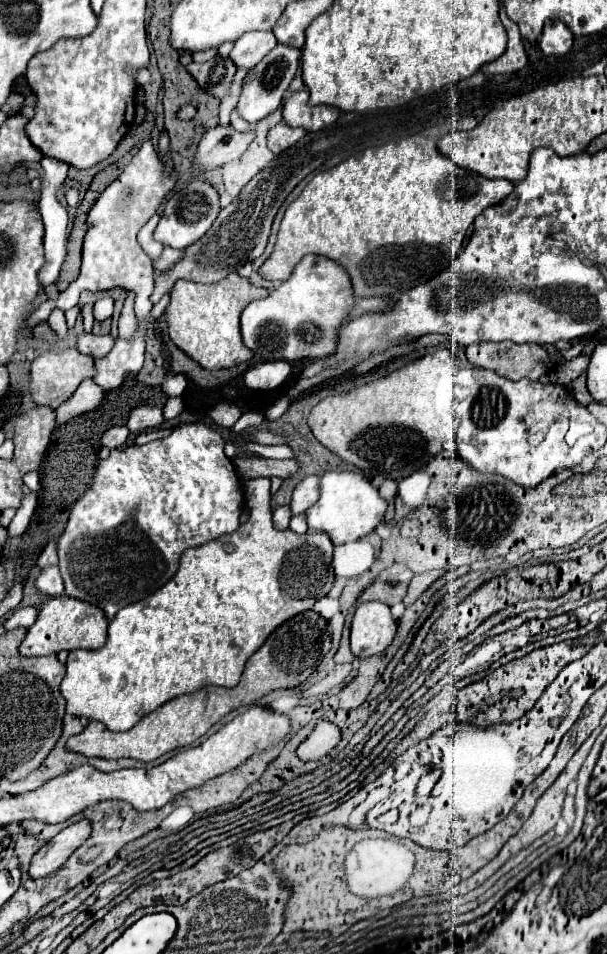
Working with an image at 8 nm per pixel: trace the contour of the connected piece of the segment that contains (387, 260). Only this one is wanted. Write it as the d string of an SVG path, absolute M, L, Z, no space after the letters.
M467 116L467 118L461 118L461 120L455 120L451 126L433 126L433 128L427 128L427 134L421 132L421 134L415 134L415 136L409 136L409 138L401 138L399 142L389 142L389 144L383 144L383 146L375 146L375 148L367 148L363 154L358 156L351 156L337 164L335 168L331 170L325 170L325 172L319 172L307 186L305 190L301 192L301 196L291 202L285 210L285 216L283 216L283 222L281 222L281 228L279 228L279 234L277 234L277 242L275 242L275 248L271 252L271 256L263 262L263 266L259 268L259 274L261 278L265 280L273 280L273 282L283 282L291 276L293 268L297 266L297 262L307 256L307 254L317 254L317 256L325 256L329 260L335 260L339 262L341 266L345 266L347 274L351 276L351 284L353 284L353 292L357 298L367 298L367 296L391 296L391 294L399 294L399 292L405 292L417 284L423 284L425 280L429 280L431 276L435 276L437 272L449 268L453 262L455 262L455 256L461 252L463 248L463 240L465 240L465 234L469 230L469 226L475 222L475 218L489 206L495 206L499 204L501 200L505 200L511 192L513 192L513 182L509 180L487 180L483 176L479 176L477 172L471 172L471 170L463 170L459 166L455 166L447 156L441 156L441 152L437 150L437 142L441 136L445 136L449 130L469 130L477 124L477 120L473 116Z

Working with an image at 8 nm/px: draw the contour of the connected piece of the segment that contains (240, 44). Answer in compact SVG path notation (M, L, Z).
M245 32L235 40L235 46L229 54L237 68L253 68L267 52L275 48L277 40L273 32Z

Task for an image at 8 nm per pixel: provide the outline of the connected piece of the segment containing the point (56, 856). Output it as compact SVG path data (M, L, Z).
M87 820L75 822L65 830L61 830L55 838L51 838L45 846L41 846L39 852L35 852L35 856L31 858L29 876L43 878L61 868L67 862L67 858L89 838L89 834L91 826Z

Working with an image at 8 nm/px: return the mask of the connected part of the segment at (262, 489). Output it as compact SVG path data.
M269 478L245 482L245 498L251 508L251 516L245 524L233 534L223 534L221 538L185 550L177 574L161 590L115 614L109 622L107 644L103 648L69 652L67 674L61 682L67 714L99 720L109 730L123 732L171 698L209 684L231 688L239 682L249 656L259 650L281 622L313 608L313 604L331 590L333 544L329 536L323 532L295 534L291 530L277 530L271 522Z

